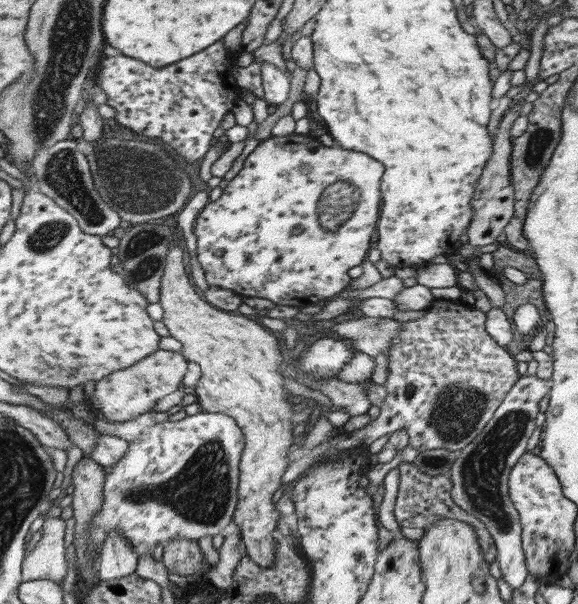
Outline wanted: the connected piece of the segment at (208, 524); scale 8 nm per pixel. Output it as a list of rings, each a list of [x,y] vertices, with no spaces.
[[[201,411],[179,421],[165,421],[147,427],[137,442],[128,444],[123,458],[108,468],[101,510],[93,516],[90,530],[92,556],[101,554],[108,532],[116,530],[134,548],[138,558],[151,554],[155,546],[167,546],[176,538],[196,540],[215,536],[233,522],[237,509],[239,464],[245,447],[245,435],[235,419],[221,413]]]

